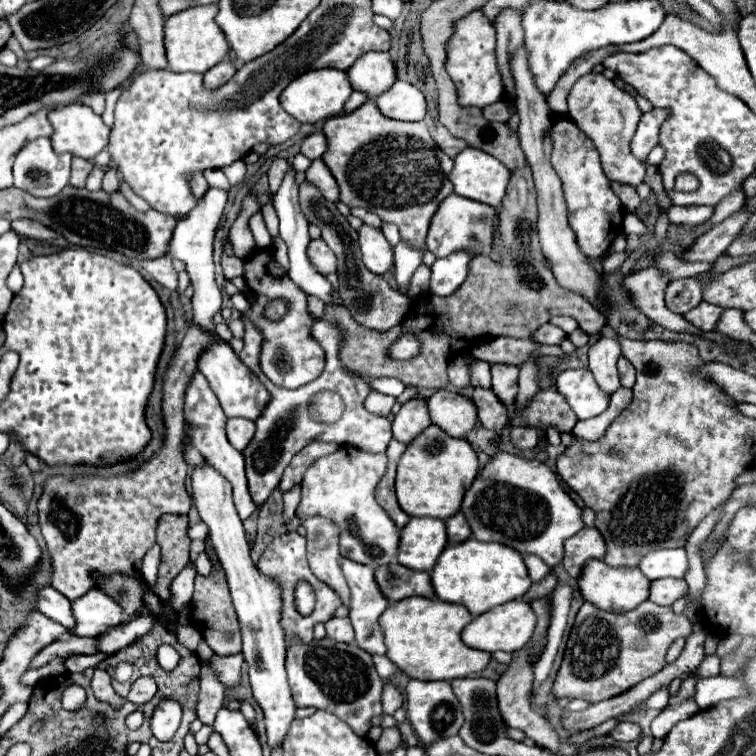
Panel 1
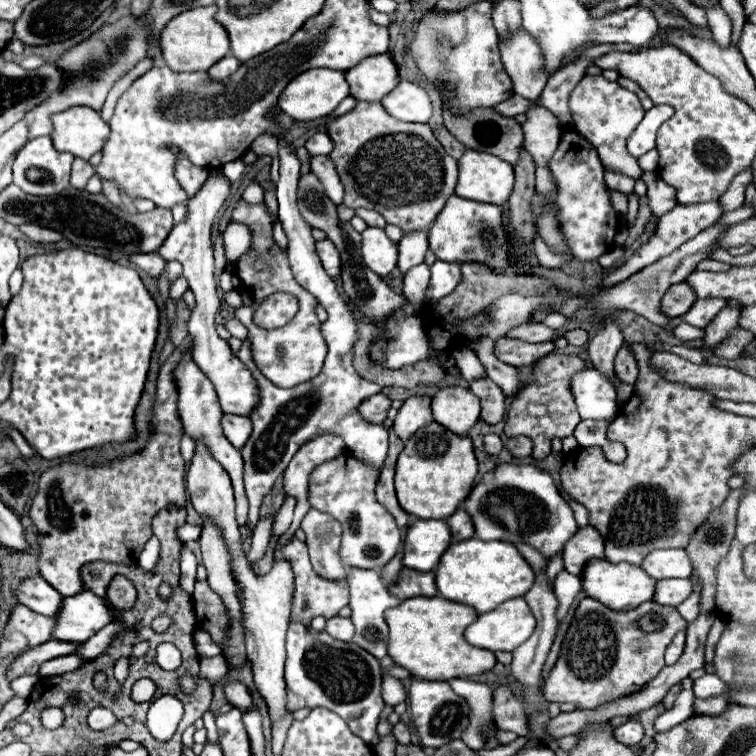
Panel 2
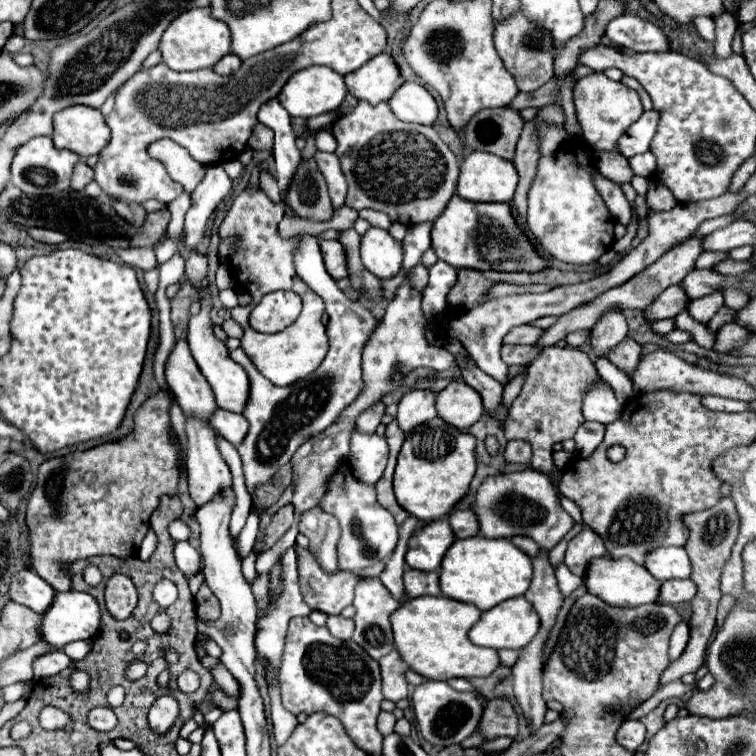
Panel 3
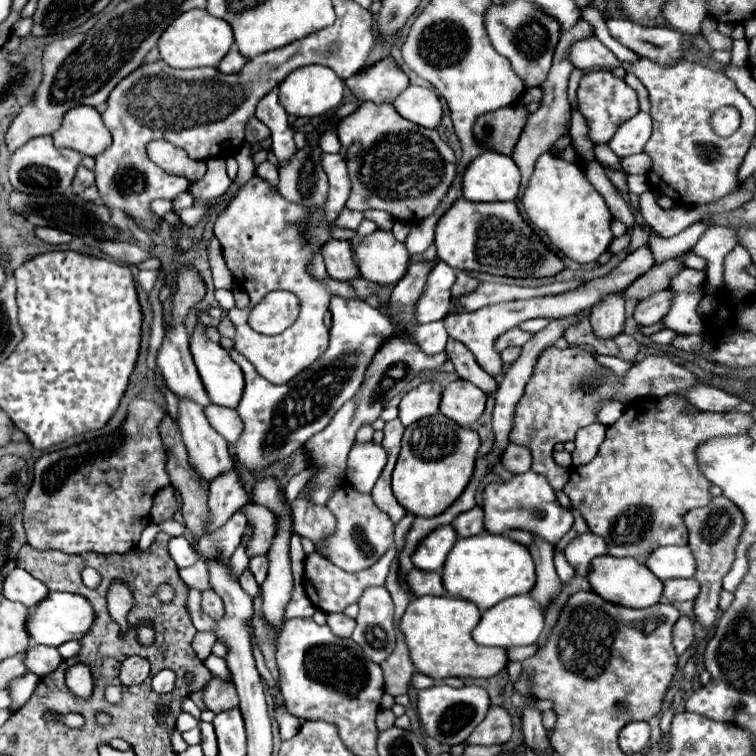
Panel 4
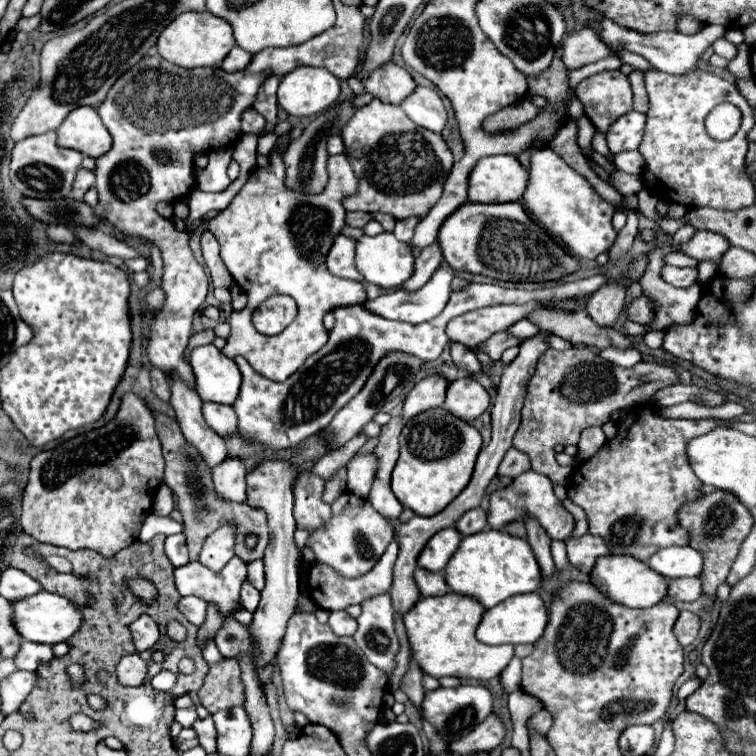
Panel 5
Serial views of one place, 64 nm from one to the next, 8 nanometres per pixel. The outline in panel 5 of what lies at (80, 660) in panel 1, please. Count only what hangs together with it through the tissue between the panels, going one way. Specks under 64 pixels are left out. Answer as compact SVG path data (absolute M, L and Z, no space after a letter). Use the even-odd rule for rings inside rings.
M24 642L14 660L16 660L16 664L18 664L20 670L36 672L42 664L54 660L54 652L52 652L52 646L48 646L48 644Z

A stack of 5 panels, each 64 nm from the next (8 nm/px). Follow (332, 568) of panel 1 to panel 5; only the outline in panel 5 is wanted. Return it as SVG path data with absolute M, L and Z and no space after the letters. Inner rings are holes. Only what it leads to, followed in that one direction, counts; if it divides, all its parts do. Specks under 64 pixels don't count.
M312 462L304 466L304 474L294 488L294 518L298 528L306 528L312 532L320 530L332 518L332 510L328 504L320 500L320 488L324 488L324 480L308 474Z

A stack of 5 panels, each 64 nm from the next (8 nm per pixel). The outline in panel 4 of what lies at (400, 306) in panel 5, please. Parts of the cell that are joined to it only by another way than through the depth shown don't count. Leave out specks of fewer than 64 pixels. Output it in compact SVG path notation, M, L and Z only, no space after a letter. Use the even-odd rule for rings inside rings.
M438 260L434 264L432 272L428 274L424 294L420 296L420 300L416 304L418 322L436 322L448 314L450 300L452 300L450 288L452 288L454 280L456 280L454 268L450 268L442 260Z

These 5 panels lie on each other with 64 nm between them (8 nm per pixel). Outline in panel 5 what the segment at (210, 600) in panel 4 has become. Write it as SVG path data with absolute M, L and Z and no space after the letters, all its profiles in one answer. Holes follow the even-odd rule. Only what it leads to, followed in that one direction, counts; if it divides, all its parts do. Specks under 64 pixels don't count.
M210 602L208 604L208 614L206 614L206 624L204 624L204 628L199 628L197 634L197 643L201 650L203 650L206 640L210 640L210 638L216 636L216 632L220 630L224 618L226 616L216 608L216 604Z

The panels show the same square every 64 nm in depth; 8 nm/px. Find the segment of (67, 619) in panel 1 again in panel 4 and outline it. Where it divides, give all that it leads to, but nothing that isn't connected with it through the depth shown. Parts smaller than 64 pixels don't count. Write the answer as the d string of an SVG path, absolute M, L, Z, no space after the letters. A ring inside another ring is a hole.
M14 568L4 582L4 596L8 600L14 602L22 602L28 608L34 608L36 604L40 604L46 596L50 594L48 586L44 582L40 582L38 578L34 578L32 574L28 574L22 568Z

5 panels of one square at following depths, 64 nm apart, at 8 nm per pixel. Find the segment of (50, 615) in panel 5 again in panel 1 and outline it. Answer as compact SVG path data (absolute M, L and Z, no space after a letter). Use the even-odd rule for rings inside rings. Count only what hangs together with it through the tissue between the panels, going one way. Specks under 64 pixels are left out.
M98 588L74 600L72 614L76 616L76 628L70 632L78 636L100 636L124 620L122 606Z

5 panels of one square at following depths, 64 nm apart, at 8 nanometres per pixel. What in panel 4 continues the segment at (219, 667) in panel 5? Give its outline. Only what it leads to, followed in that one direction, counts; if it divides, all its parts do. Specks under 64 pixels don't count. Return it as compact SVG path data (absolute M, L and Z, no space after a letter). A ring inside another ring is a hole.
M212 678L202 694L204 694L206 706L216 714L222 710L232 710L238 706L236 688L232 682L220 682L220 680Z

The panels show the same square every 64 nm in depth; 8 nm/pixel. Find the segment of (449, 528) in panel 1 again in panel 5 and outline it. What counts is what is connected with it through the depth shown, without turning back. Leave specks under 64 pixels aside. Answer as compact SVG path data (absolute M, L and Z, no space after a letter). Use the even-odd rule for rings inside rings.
M472 508L468 510L458 522L456 522L456 530L462 534L462 536L470 536L470 534L476 534L476 532L482 532L488 528L488 522L486 522L486 512L482 508Z

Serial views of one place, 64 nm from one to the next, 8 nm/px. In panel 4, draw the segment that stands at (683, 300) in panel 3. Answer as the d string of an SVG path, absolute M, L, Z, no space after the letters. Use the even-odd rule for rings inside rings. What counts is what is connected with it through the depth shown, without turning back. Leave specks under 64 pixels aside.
M662 290L662 292L656 292L650 296L650 300L644 300L636 306L636 312L634 312L634 318L642 324L642 326L650 326L650 324L656 324L660 322L668 310L672 306L672 290Z

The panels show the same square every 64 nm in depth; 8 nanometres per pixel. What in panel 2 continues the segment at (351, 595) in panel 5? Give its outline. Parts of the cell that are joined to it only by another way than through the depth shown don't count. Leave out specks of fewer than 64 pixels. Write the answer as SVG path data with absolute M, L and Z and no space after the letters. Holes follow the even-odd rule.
M292 538L288 544L282 544L274 552L274 562L280 562L280 560L288 560L290 562L292 572L294 572L294 584L296 584L296 590L294 590L294 596L292 596L290 622L298 622L302 626L310 626L312 618L316 618L316 616L332 618L332 616L338 614L340 608L344 608L348 604L348 582L330 582L330 580L324 580L324 578L316 576L316 572L310 566L310 560L308 560L306 544L302 540ZM304 602L308 602L308 608L302 606Z

